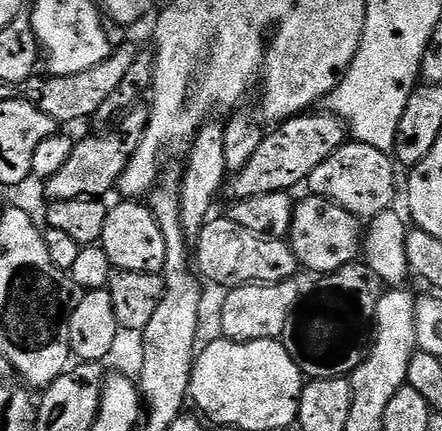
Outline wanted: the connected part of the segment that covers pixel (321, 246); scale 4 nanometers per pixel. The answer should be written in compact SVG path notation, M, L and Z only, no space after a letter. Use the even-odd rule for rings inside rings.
M305 195L305 200L292 209L290 243L301 269L309 268L315 274L337 272L353 263L362 252L362 221L360 217L342 210L320 196Z

